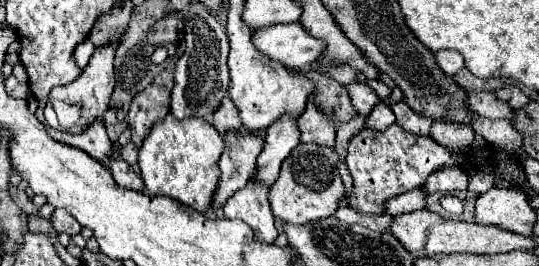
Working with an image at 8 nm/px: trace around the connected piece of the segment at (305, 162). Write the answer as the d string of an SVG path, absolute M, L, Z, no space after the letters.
M354 116L348 124L340 126L336 134L336 146L326 148L320 144L298 144L290 156L282 162L280 178L268 192L268 200L276 218L290 224L306 224L310 220L320 220L334 216L338 202L344 196L344 184L338 174L338 162L346 158L346 146L352 138L352 132L358 132L364 126L364 116Z

